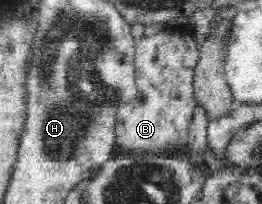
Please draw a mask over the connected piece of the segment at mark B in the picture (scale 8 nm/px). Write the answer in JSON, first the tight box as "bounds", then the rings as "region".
{"bounds":[116,29,198,153],"region":[[[168,29],[159,33],[151,32],[135,42],[135,85],[137,96],[124,104],[116,116],[116,144],[126,150],[146,153],[172,152],[187,144],[188,130],[194,116],[193,77],[198,60],[197,44],[190,32],[178,32]]]}

